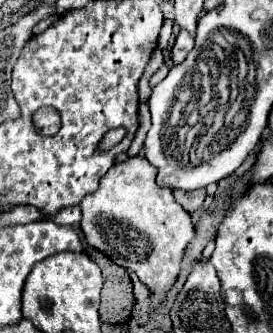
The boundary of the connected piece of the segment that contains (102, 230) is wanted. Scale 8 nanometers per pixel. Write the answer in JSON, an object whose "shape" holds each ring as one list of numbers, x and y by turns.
{"shape":[[132,157,112,169,100,179,98,191,86,195,80,203,86,241,108,255,116,265,130,269,150,289,150,305,156,309,164,303,168,291,174,287,186,247,196,237,190,213,184,211,174,199,170,187,156,183,158,171,144,159]]}

